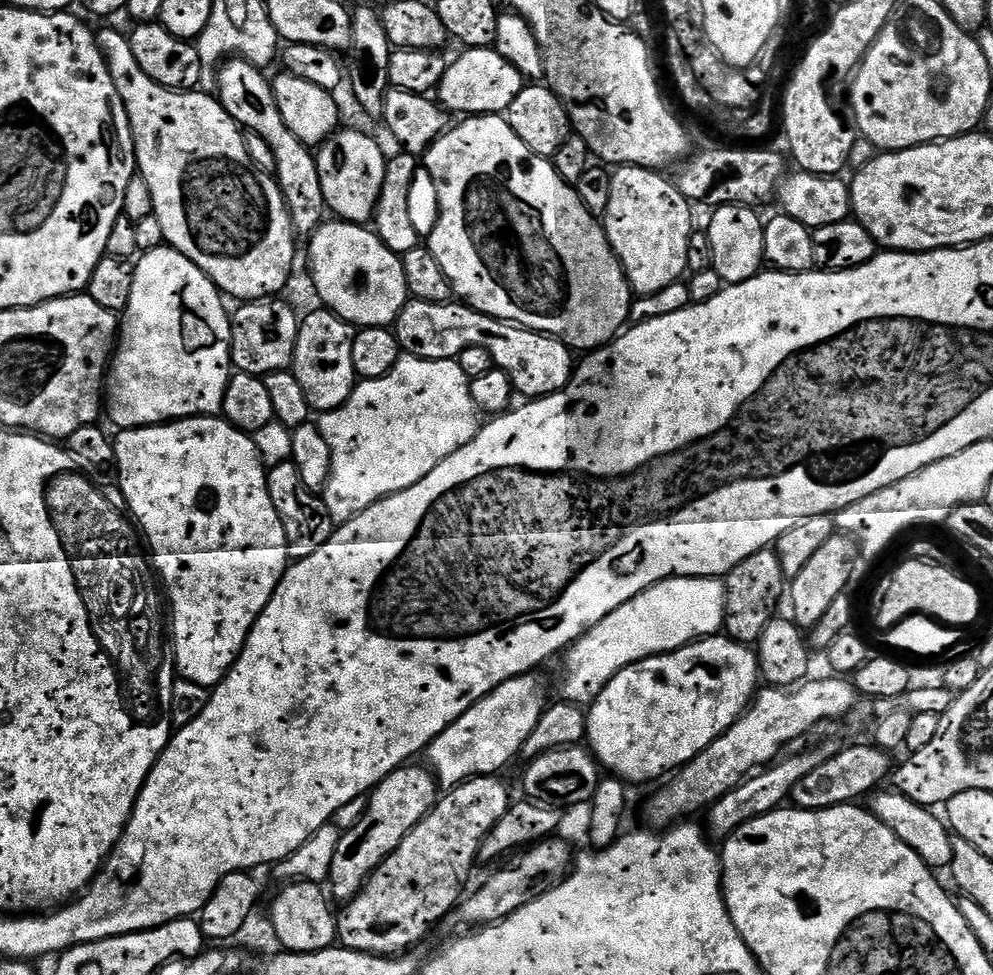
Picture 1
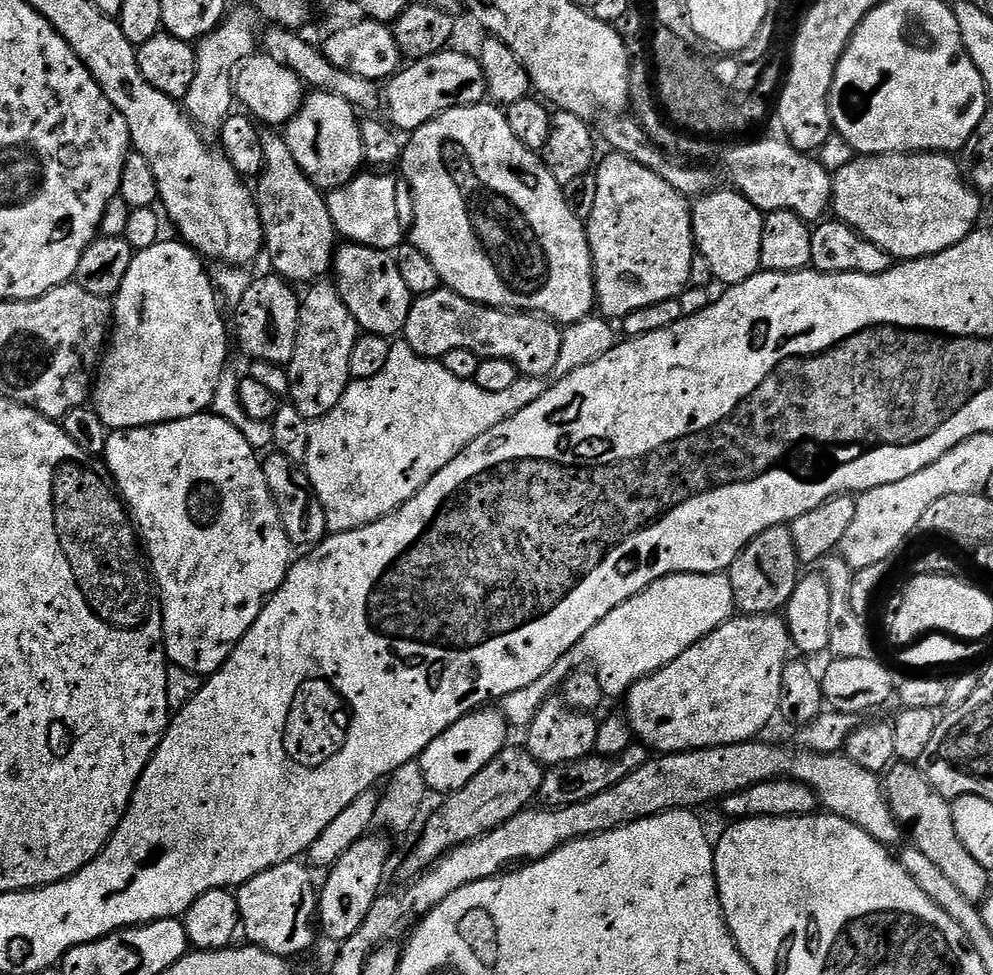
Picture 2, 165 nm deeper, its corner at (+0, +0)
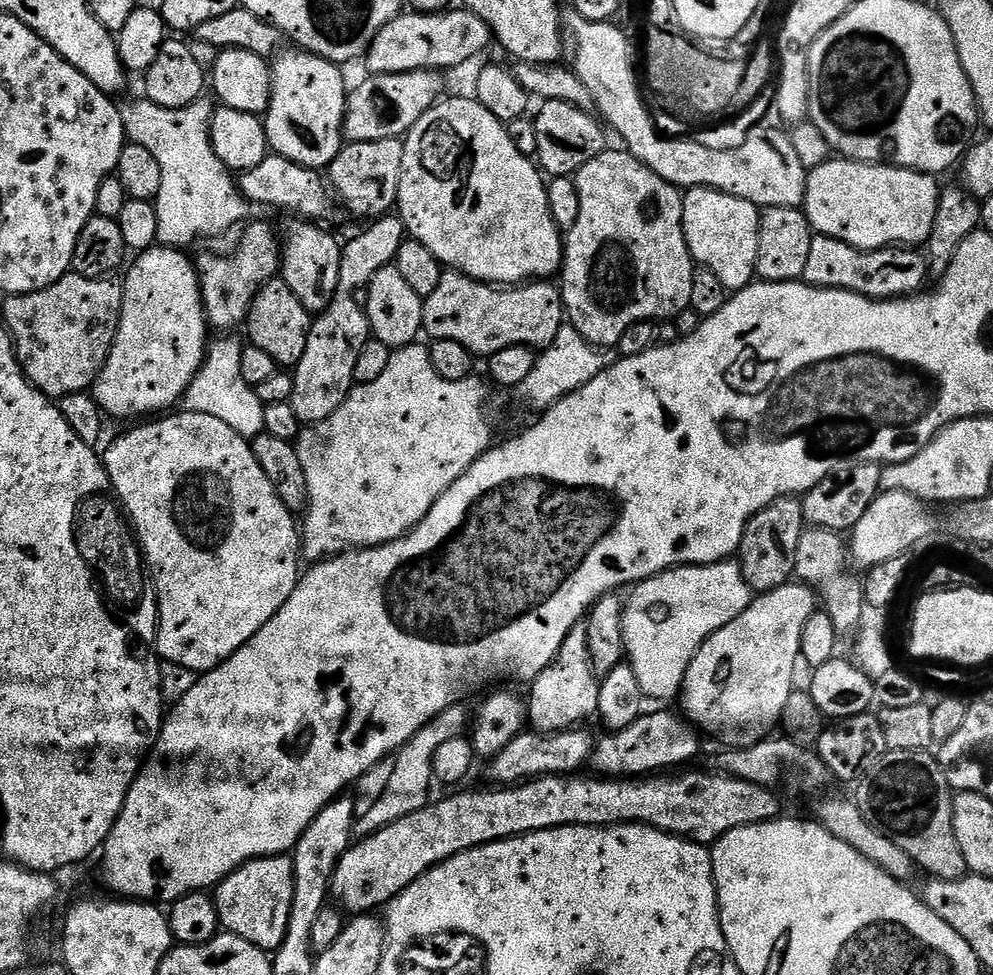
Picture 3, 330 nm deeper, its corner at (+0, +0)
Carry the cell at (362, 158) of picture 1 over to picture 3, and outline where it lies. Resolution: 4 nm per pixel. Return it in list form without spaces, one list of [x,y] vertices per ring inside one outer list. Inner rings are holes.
[[[303,50],[281,51],[271,61],[272,97],[268,111],[263,113],[262,119],[268,147],[277,156],[290,158],[290,162],[301,164],[307,168],[317,170],[327,169],[329,164],[340,153],[346,141],[344,139],[344,115],[348,105],[349,89],[344,88],[344,76],[341,65],[331,64],[312,52]]]

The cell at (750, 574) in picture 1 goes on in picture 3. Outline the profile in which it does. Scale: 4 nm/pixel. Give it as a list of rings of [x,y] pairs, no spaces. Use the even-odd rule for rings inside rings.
[[[783,496],[766,506],[744,527],[738,563],[748,587],[759,594],[778,590],[789,583],[796,570],[798,542],[805,530],[804,501],[796,496]]]

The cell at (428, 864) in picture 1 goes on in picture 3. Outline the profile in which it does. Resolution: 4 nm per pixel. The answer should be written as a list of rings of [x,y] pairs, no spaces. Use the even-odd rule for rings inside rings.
[[[525,730],[520,733],[506,750],[491,757],[488,776],[493,785],[515,786],[527,782],[538,776],[551,776],[553,774],[576,774],[581,771],[583,764],[587,765],[592,758],[594,736],[584,730],[569,730],[566,732],[553,732],[541,734],[535,730]]]

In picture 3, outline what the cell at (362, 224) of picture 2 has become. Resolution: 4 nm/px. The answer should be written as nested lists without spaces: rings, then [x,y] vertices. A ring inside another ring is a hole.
[[[275,154],[268,155],[259,166],[254,166],[254,170],[239,173],[238,187],[249,205],[269,204],[272,208],[285,208],[309,222],[323,221],[323,216],[330,215],[334,205],[329,181],[317,169],[295,164],[290,158]]]

